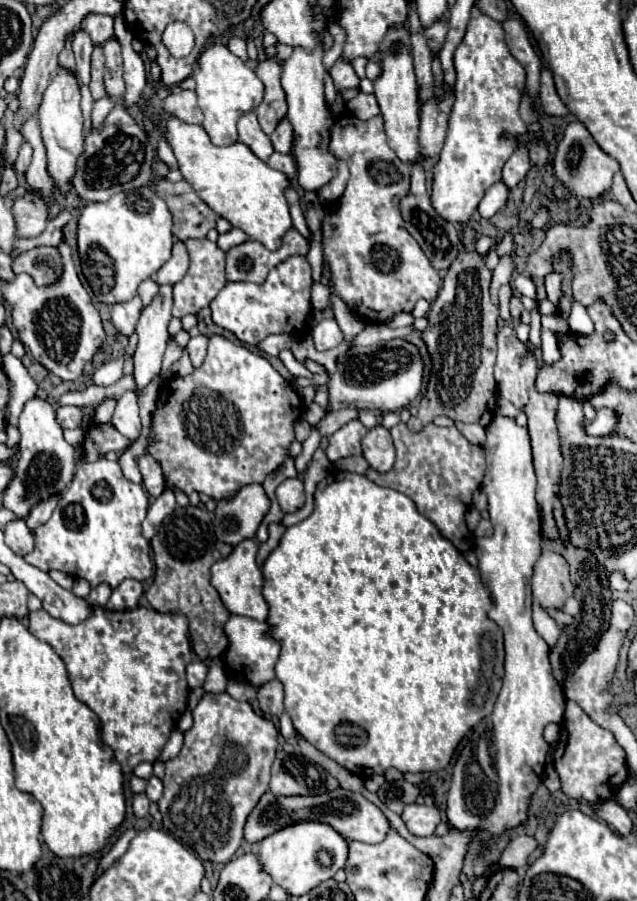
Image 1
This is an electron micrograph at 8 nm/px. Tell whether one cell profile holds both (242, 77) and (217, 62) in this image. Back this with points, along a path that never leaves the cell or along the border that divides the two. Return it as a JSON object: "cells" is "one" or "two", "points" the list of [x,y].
{"cells":"one","points":[[228,70]]}

